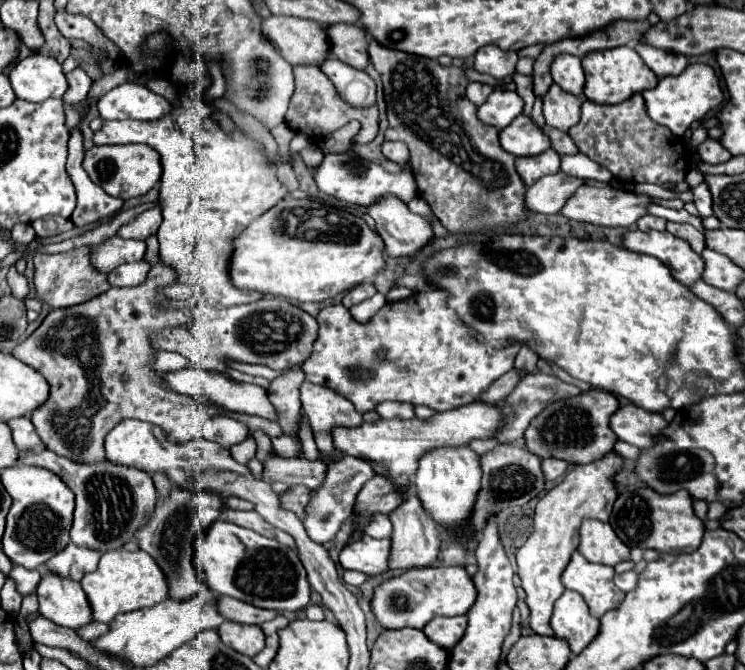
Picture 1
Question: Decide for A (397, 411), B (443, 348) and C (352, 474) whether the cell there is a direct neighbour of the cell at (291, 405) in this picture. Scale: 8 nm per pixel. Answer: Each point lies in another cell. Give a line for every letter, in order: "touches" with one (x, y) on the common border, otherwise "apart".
A: apart
B: touches (303, 371)
C: apart

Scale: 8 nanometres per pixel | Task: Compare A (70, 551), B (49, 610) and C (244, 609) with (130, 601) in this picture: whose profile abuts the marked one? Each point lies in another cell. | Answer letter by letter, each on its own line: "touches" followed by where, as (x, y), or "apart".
A: touches (93, 570)
B: touches (87, 600)
C: apart

